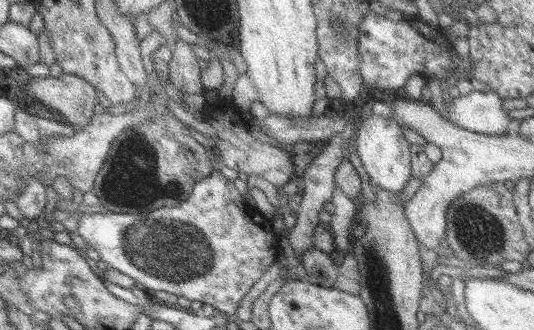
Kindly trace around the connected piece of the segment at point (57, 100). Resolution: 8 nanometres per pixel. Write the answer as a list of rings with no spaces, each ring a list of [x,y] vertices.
[[[66,73],[30,79],[26,90],[28,95],[41,101],[50,111],[58,111],[71,126],[84,127],[90,123],[98,103],[92,84]]]

